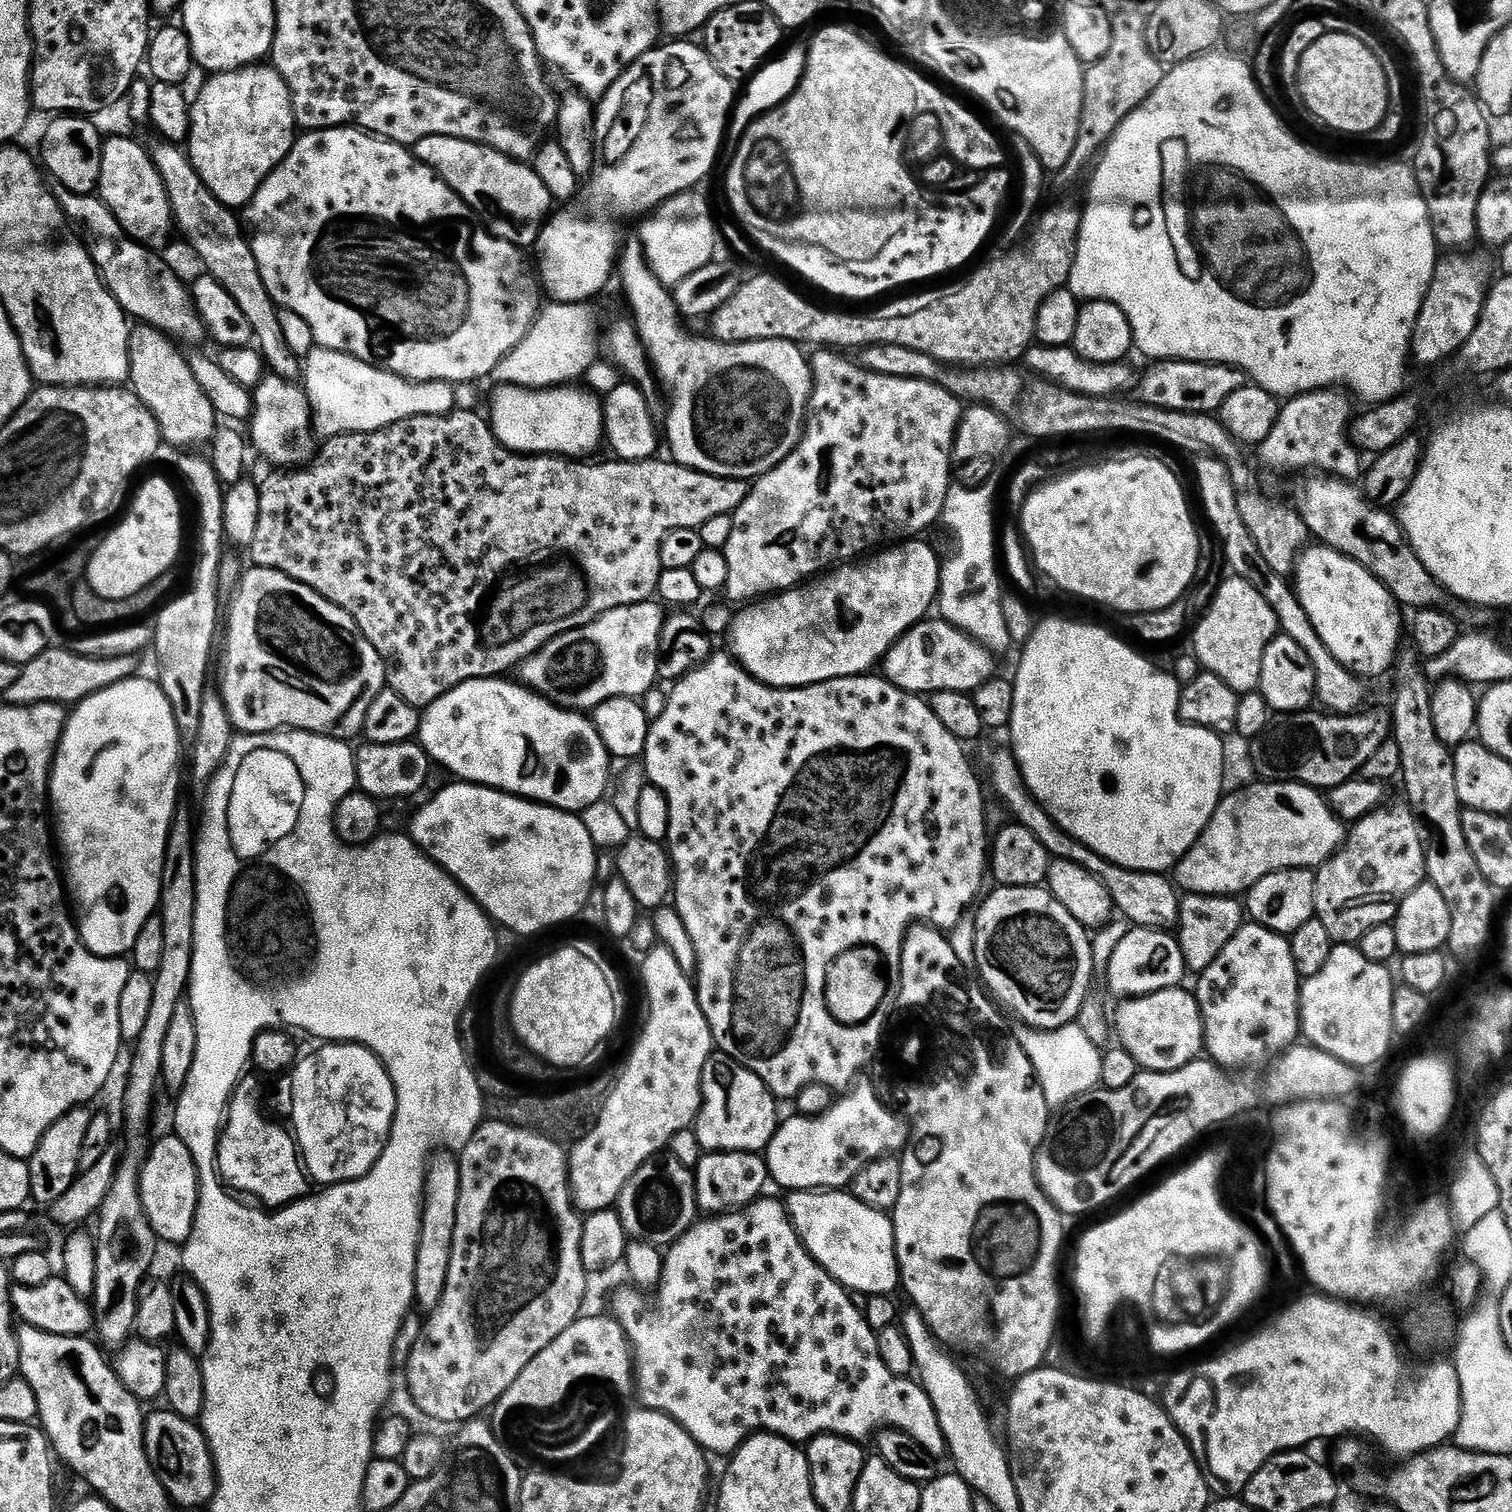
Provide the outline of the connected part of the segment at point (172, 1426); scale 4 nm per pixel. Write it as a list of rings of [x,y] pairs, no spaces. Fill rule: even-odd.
[[[171,1410],[156,1412],[144,1421],[144,1449],[148,1455],[148,1461],[152,1463],[152,1469],[162,1482],[162,1486],[168,1491],[168,1499],[173,1505],[184,1508],[200,1508],[211,1505],[212,1496],[216,1493],[216,1462],[208,1447],[208,1438],[193,1421],[185,1416],[179,1416]]]

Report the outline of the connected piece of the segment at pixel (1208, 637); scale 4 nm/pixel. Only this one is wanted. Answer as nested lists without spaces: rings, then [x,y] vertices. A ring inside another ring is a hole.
[[[1234,575],[1227,579],[1221,582],[1212,605],[1197,622],[1191,651],[1203,671],[1222,678],[1236,693],[1254,692],[1259,689],[1262,678],[1262,654],[1266,654],[1266,646],[1280,632],[1280,623],[1274,610],[1270,610],[1270,602],[1250,582]]]

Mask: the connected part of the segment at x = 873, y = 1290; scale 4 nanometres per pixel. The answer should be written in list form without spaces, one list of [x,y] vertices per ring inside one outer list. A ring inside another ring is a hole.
[[[813,1190],[787,1193],[788,1219],[796,1227],[796,1232],[800,1235],[800,1241],[804,1243],[808,1255],[813,1256],[843,1288],[848,1289],[849,1293],[864,1292],[865,1297],[887,1296],[895,1293],[895,1288],[899,1289],[902,1281],[900,1263],[896,1257],[896,1239],[891,1215],[866,1206],[866,1202],[858,1202],[858,1198],[854,1198],[851,1191],[836,1191]]]

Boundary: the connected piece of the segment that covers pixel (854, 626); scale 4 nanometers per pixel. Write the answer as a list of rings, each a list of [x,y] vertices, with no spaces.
[[[909,538],[869,555],[863,562],[845,563],[803,586],[741,607],[744,609],[733,615],[732,625],[726,633],[727,651],[755,680],[761,680],[772,688],[805,688],[834,678],[871,673],[875,669],[872,667],[883,661],[894,642],[925,619],[937,603],[942,560],[936,557],[930,545],[922,541]]]

